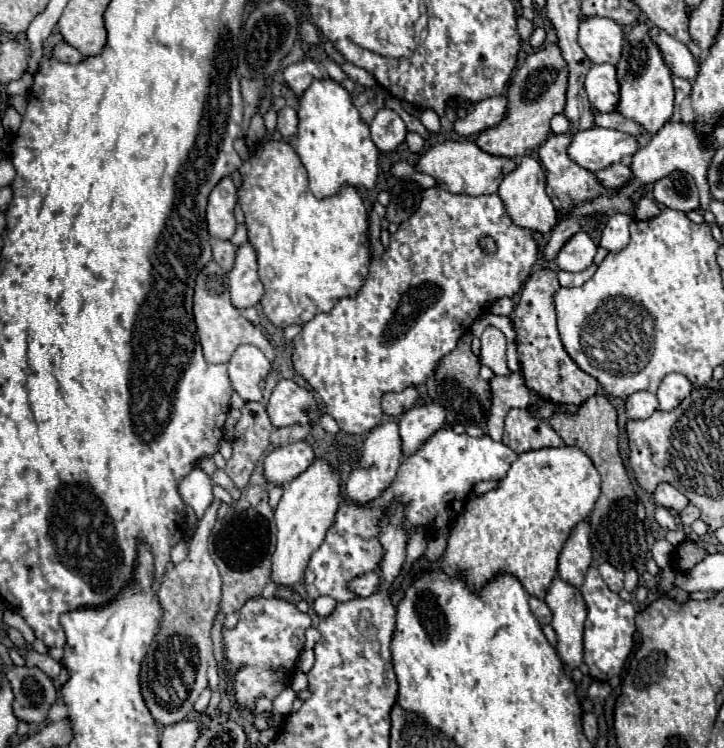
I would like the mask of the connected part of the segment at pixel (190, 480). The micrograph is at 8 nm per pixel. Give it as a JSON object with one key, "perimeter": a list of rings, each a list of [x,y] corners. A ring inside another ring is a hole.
{"perimeter":[[[194,468],[188,476],[184,476],[178,482],[178,492],[180,492],[180,498],[184,500],[184,504],[190,506],[198,518],[204,516],[206,508],[214,500],[212,482],[210,482],[208,474],[204,474],[200,468]]]}

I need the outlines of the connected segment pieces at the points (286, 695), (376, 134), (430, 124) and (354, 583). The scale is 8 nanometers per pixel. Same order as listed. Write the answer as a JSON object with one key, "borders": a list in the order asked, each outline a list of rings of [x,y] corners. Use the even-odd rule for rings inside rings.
{"borders":[[[[286,686],[286,688],[282,690],[282,694],[274,700],[274,710],[280,712],[282,716],[288,716],[288,714],[292,712],[292,702],[294,702],[294,698],[296,698],[296,692],[294,692],[290,686]]],[[[380,108],[370,124],[370,132],[380,152],[392,152],[406,138],[406,124],[394,110]]],[[[426,109],[422,111],[419,116],[420,121],[428,131],[438,132],[440,130],[439,116],[433,110]]],[[[366,572],[366,574],[360,574],[356,578],[352,578],[348,582],[348,588],[350,592],[354,592],[356,596],[370,596],[374,594],[374,588],[378,586],[378,574],[376,572]]]]}

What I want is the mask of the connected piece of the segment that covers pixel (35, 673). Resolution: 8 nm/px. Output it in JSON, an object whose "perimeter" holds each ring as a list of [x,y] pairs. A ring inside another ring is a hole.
{"perimeter":[[[10,666],[6,668],[6,678],[10,680],[14,692],[14,714],[18,720],[28,724],[42,724],[50,706],[56,700],[56,688],[50,676],[40,668]]]}

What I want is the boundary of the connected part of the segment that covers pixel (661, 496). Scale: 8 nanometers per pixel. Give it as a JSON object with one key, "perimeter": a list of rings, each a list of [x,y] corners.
{"perimeter":[[[668,482],[658,484],[656,490],[654,490],[654,494],[652,494],[652,498],[654,498],[654,502],[658,506],[664,506],[664,508],[674,510],[674,512],[684,510],[684,506],[688,504],[686,496],[680,490],[676,490],[672,484],[668,484]]]}

